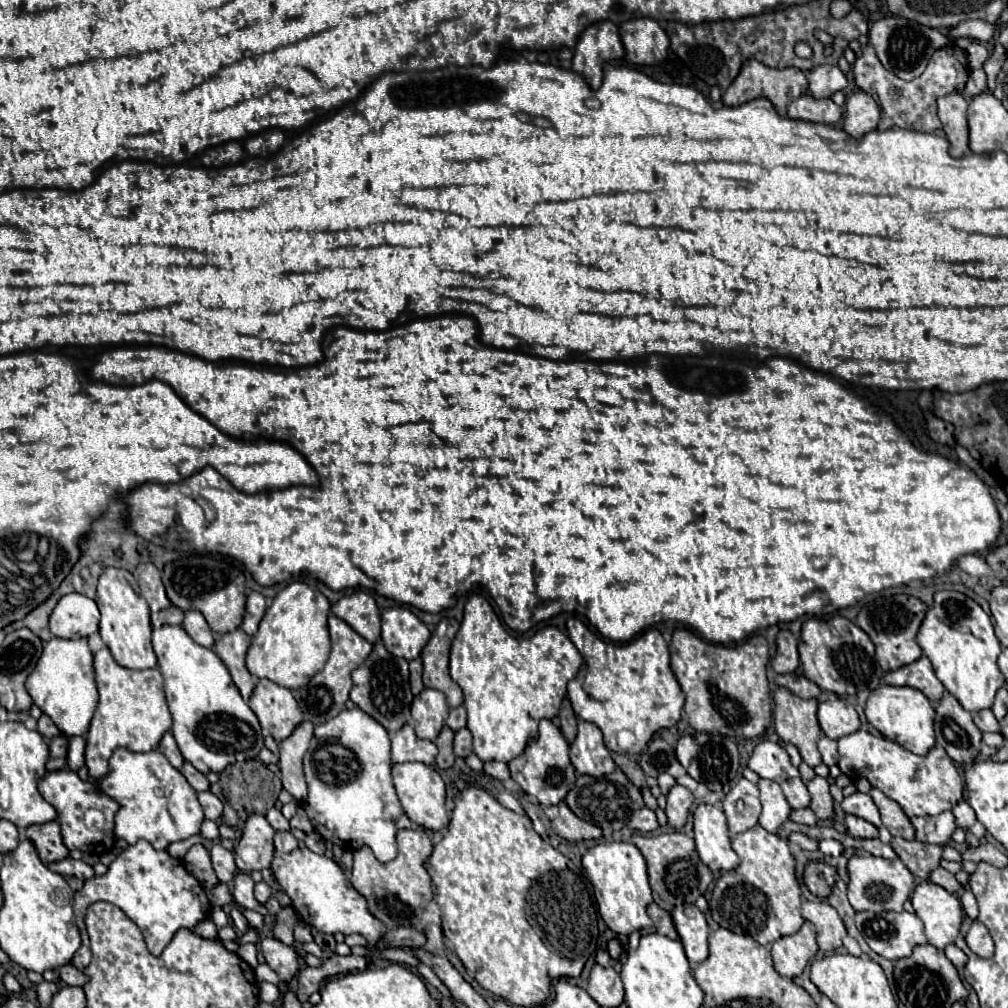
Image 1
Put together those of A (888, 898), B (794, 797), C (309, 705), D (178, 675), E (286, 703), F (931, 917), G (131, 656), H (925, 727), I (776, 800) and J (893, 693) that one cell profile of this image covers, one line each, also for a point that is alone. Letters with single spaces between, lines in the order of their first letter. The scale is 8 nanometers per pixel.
A
B
C
D
E
F
G
H J
I

